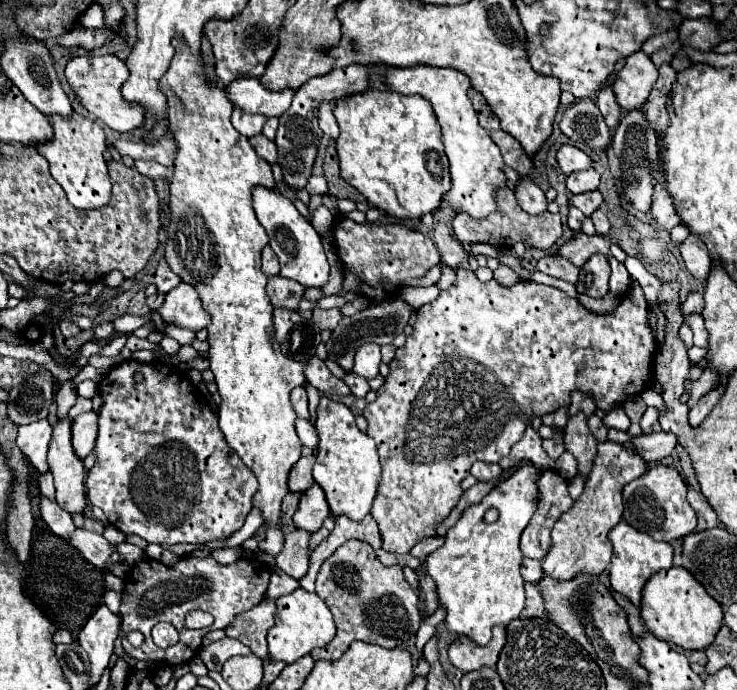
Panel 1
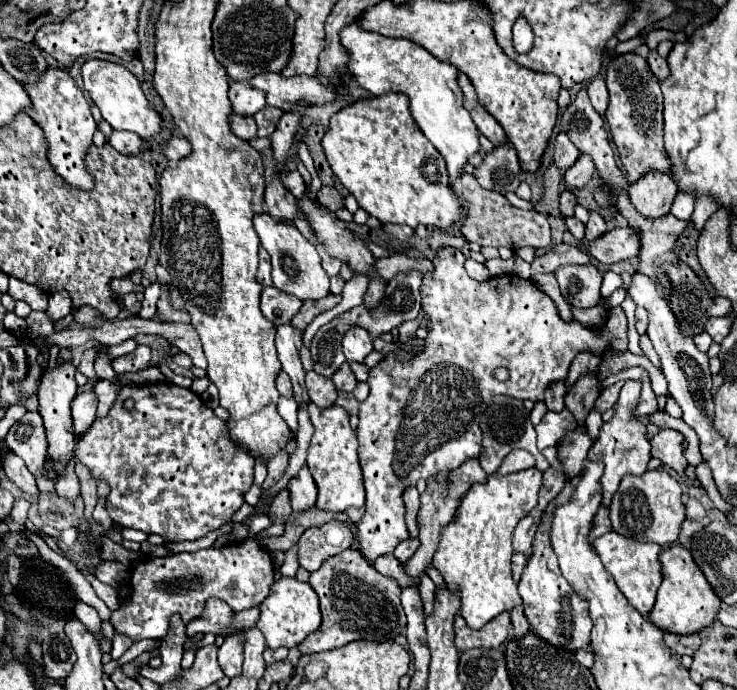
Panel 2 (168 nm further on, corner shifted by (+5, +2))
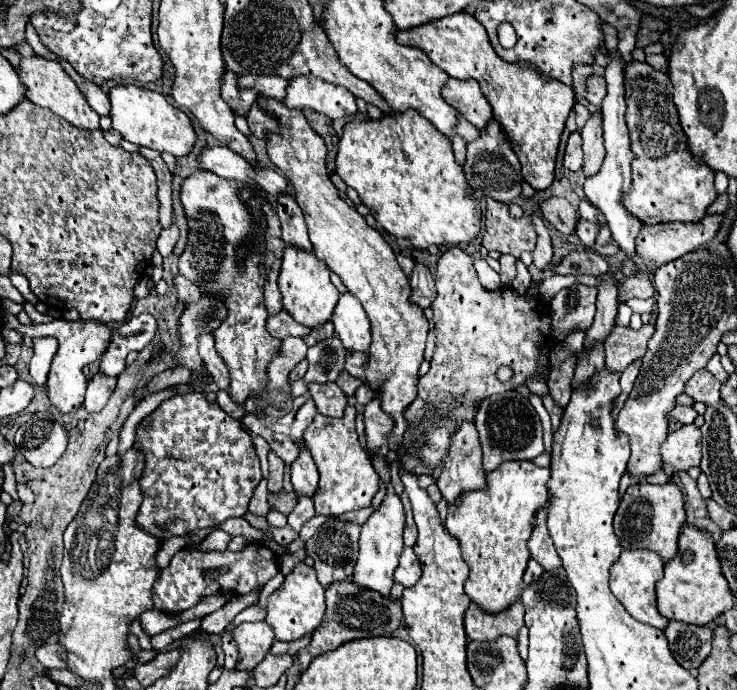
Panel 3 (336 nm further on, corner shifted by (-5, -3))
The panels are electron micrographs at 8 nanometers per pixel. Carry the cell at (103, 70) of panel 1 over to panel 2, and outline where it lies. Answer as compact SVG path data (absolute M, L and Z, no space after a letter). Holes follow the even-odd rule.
M88 59L82 65L82 79L84 79L84 87L90 99L96 103L102 117L112 125L112 129L126 129L126 131L136 133L142 139L150 139L160 133L162 115L154 111L154 107L148 103L140 87L140 81L126 67L110 63L110 61Z

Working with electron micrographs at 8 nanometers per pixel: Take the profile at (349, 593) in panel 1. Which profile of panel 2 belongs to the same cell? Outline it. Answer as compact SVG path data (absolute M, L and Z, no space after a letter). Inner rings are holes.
M346 549L344 553L326 559L322 567L310 573L312 589L320 597L322 623L300 643L300 653L318 653L346 643L368 639L368 641L394 641L404 647L406 643L406 615L400 605L402 589L380 575L356 549Z

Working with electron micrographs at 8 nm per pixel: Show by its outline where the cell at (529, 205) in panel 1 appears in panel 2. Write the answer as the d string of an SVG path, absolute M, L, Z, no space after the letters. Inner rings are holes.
M512 145L494 147L482 157L482 163L474 167L474 177L478 185L482 185L482 189L502 195L508 191L516 191L522 177L516 149Z

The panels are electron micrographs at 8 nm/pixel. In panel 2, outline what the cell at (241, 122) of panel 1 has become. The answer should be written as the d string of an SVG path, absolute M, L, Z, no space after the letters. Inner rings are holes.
M232 81L228 97L232 101L232 109L240 115L254 115L266 105L266 93L254 89L248 81Z

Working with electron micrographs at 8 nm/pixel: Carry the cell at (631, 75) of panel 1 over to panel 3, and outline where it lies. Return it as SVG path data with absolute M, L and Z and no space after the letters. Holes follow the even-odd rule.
M630 62L624 66L624 86L628 104L626 124L632 152L636 154L632 160L632 192L624 198L624 206L644 224L698 222L716 198L714 174L686 150L686 136L672 102L672 82L668 74L646 62Z

